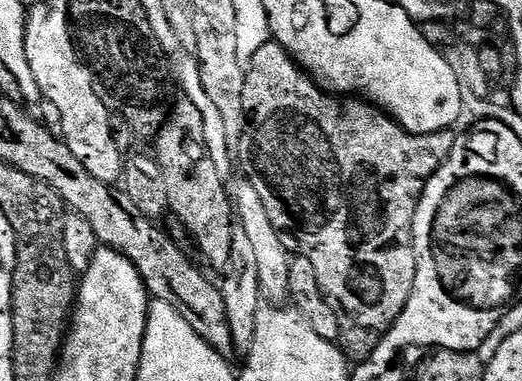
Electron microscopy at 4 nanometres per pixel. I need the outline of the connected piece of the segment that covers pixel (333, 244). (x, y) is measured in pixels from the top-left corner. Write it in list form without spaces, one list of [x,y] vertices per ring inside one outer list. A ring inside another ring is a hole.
[[[275,41],[263,45],[263,49],[259,49],[259,53],[255,53],[255,57],[247,60],[245,84],[243,85],[243,113],[246,115],[245,128],[241,131],[241,141],[235,151],[239,158],[240,170],[241,167],[245,170],[242,171],[244,178],[248,179],[251,185],[255,185],[255,190],[263,200],[263,206],[267,208],[267,217],[271,217],[271,225],[275,225],[275,229],[280,231],[282,236],[287,237],[296,254],[307,257],[307,261],[311,261],[311,266],[315,269],[315,277],[319,277],[319,289],[323,293],[327,305],[331,305],[331,309],[335,309],[335,317],[339,317],[341,350],[353,361],[371,357],[371,353],[375,353],[379,341],[383,341],[383,337],[392,329],[393,322],[403,313],[413,292],[415,269],[417,268],[417,258],[413,248],[415,213],[427,181],[441,168],[443,161],[447,161],[457,140],[458,132],[450,129],[416,135],[406,131],[394,119],[385,114],[382,108],[357,97],[338,97],[336,94],[322,89],[297,66],[296,61]]]

